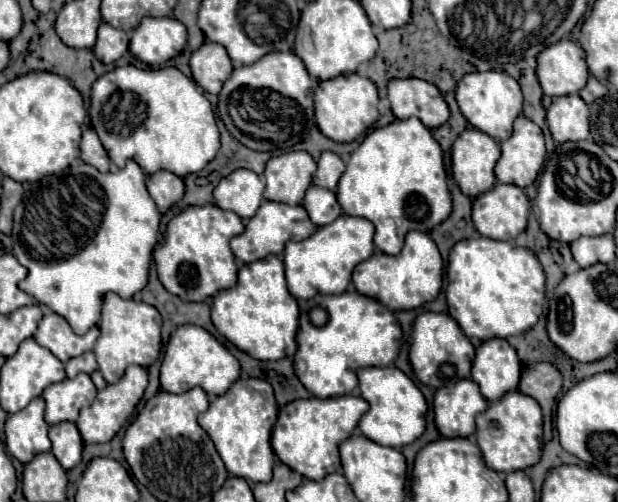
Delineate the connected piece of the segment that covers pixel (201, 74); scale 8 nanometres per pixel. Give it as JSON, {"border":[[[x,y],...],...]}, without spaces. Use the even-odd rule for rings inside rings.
{"border":[[[206,41],[198,51],[192,53],[190,69],[194,81],[206,93],[220,93],[226,77],[232,73],[232,61],[222,45]]]}

